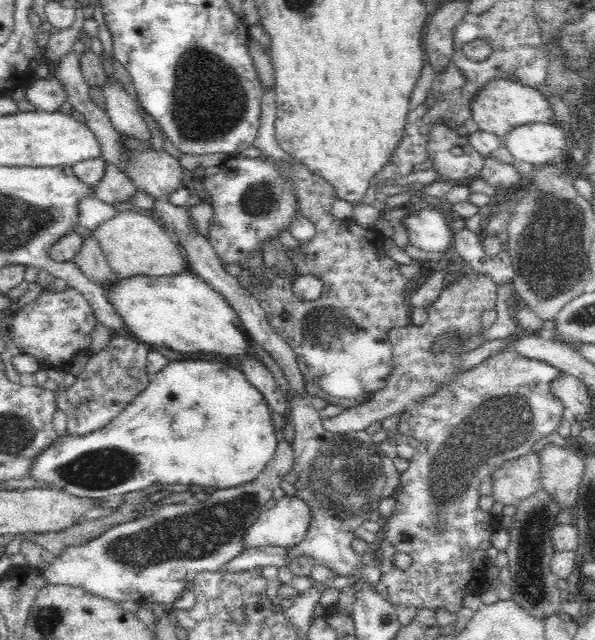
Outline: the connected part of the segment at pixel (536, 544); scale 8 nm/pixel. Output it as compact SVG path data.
M540 486L515 506L515 509L514 515L505 519L505 530L509 533L509 585L517 593L513 601L530 611L530 614L540 618L547 617L553 611L561 610L562 591L556 586L558 576L551 570L551 559L556 551L552 533L558 525L558 513L562 511L562 504Z

